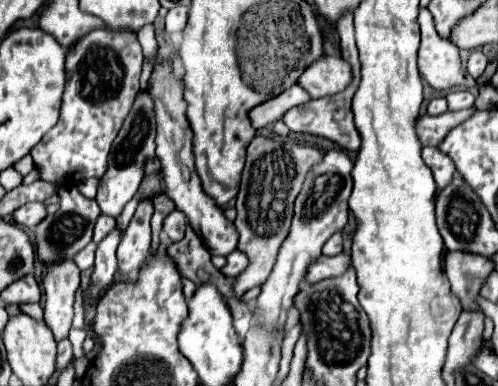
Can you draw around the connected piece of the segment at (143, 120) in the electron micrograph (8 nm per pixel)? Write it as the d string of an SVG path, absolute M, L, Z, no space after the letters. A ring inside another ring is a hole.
M146 88L146 90L140 90L136 94L132 110L128 112L116 140L112 142L112 150L110 150L110 156L108 156L108 168L106 168L104 176L100 178L98 196L96 196L96 202L98 202L98 206L104 214L108 214L112 218L118 218L122 208L126 206L126 202L132 200L132 196L136 194L136 190L138 190L138 186L144 178L146 162L156 158L154 138L156 138L154 100L152 100L152 94L150 94L150 88Z

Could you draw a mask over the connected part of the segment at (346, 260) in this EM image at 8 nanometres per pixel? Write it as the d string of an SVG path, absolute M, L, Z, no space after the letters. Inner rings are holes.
M338 254L338 256L320 256L314 260L306 272L306 282L316 284L318 280L326 280L330 276L342 276L346 268L352 266L352 260L348 254Z

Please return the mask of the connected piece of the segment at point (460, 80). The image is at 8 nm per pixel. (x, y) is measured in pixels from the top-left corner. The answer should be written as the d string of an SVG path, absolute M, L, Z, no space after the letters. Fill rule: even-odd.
M420 8L418 16L422 40L418 48L418 68L432 88L446 94L456 86L476 86L474 78L460 66L458 48L438 36L428 8Z

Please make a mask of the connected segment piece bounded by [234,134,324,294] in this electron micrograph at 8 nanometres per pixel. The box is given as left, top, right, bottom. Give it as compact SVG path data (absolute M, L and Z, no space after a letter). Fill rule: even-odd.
M254 136L248 146L246 166L242 174L240 192L236 198L236 230L240 234L238 250L246 252L250 266L236 278L236 294L244 294L254 286L262 286L276 264L278 248L288 236L290 222L294 216L294 200L302 190L306 172L318 162L322 162L324 152L310 144L300 144L292 140L278 140L278 136Z

